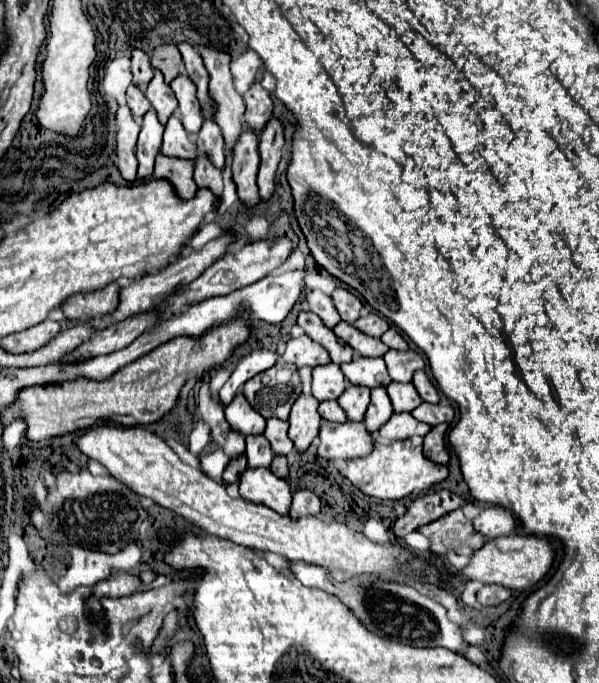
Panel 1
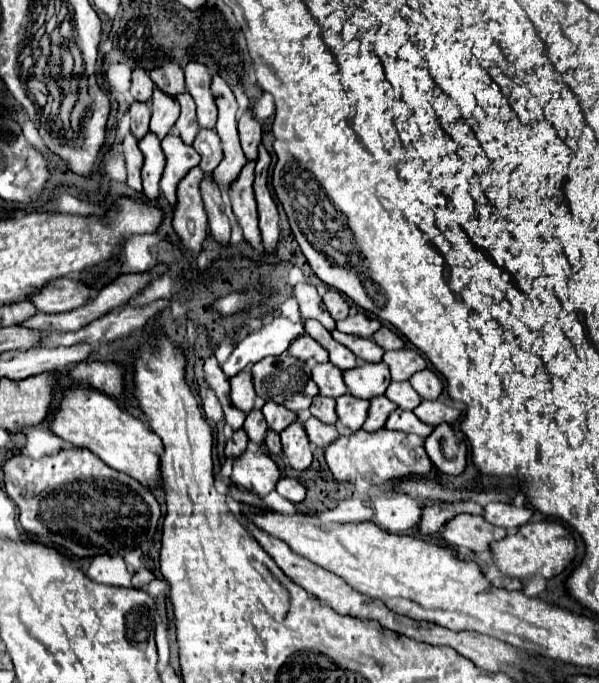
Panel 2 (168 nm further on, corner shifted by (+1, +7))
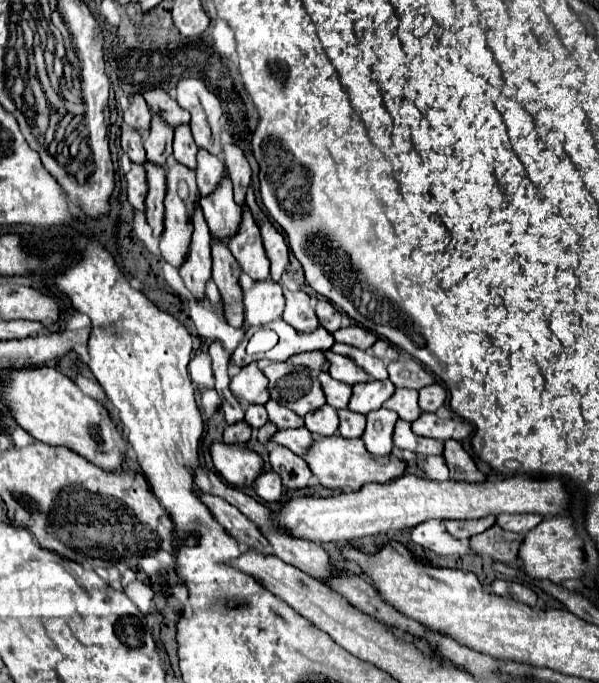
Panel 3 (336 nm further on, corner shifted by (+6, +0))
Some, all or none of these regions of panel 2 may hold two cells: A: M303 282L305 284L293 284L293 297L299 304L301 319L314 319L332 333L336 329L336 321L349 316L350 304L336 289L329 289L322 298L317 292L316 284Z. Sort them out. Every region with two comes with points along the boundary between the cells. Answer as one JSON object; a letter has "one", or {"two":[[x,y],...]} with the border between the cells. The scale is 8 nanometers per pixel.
{"A":{"two":[[323,298],[322,303],[326,311],[335,321]]}}

